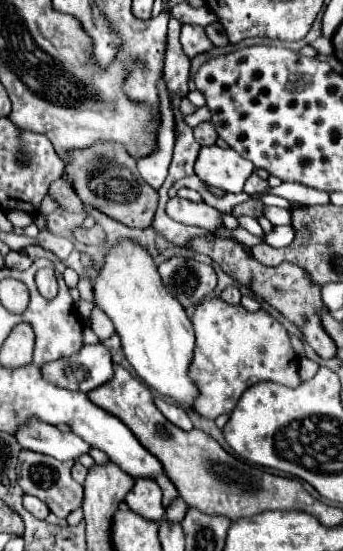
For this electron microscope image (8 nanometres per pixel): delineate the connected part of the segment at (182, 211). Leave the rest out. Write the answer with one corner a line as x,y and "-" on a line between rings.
175,196
166,204
166,213
187,226
201,226
209,232
215,232
215,228
221,226
221,212
207,206
205,202
192,202

